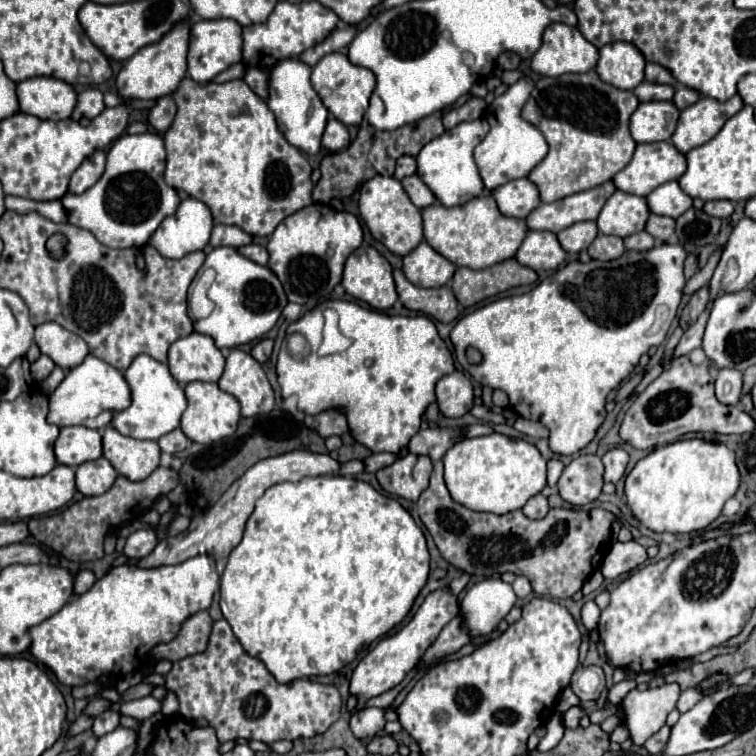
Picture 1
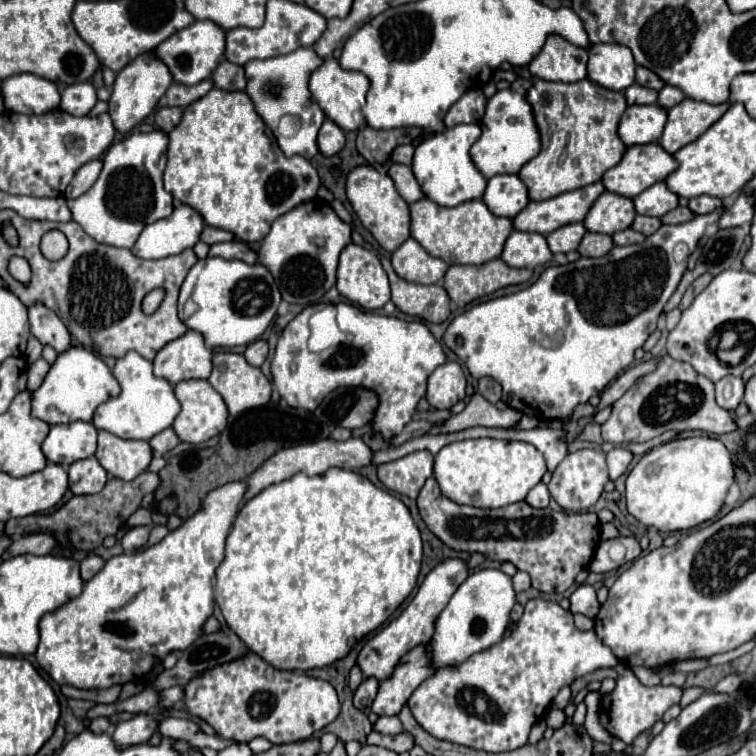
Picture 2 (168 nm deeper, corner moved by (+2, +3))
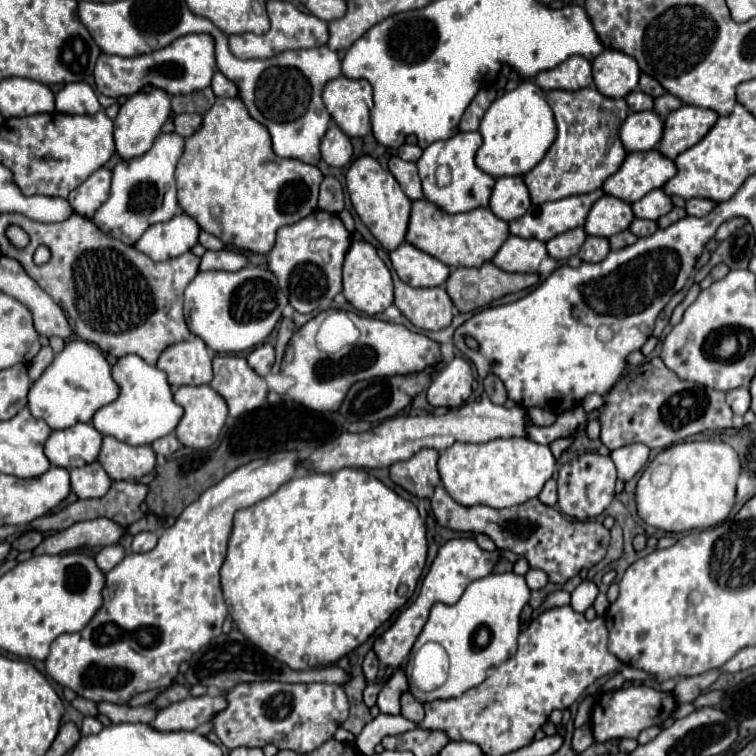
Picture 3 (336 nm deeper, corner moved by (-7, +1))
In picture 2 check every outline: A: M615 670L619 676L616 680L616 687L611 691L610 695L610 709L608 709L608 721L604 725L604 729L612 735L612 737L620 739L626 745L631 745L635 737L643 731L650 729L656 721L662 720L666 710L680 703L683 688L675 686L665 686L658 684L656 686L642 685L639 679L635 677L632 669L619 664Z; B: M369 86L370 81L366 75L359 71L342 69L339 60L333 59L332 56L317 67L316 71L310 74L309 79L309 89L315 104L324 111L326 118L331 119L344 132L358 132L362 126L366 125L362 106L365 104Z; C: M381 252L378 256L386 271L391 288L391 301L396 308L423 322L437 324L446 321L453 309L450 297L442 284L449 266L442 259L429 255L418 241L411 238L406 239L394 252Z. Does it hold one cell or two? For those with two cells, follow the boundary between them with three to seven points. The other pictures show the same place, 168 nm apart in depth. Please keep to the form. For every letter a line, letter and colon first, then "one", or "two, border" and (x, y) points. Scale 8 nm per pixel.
A: one
B: one
C: two, border (391, 252), (391, 267), (401, 278), (421, 284), (441, 283)

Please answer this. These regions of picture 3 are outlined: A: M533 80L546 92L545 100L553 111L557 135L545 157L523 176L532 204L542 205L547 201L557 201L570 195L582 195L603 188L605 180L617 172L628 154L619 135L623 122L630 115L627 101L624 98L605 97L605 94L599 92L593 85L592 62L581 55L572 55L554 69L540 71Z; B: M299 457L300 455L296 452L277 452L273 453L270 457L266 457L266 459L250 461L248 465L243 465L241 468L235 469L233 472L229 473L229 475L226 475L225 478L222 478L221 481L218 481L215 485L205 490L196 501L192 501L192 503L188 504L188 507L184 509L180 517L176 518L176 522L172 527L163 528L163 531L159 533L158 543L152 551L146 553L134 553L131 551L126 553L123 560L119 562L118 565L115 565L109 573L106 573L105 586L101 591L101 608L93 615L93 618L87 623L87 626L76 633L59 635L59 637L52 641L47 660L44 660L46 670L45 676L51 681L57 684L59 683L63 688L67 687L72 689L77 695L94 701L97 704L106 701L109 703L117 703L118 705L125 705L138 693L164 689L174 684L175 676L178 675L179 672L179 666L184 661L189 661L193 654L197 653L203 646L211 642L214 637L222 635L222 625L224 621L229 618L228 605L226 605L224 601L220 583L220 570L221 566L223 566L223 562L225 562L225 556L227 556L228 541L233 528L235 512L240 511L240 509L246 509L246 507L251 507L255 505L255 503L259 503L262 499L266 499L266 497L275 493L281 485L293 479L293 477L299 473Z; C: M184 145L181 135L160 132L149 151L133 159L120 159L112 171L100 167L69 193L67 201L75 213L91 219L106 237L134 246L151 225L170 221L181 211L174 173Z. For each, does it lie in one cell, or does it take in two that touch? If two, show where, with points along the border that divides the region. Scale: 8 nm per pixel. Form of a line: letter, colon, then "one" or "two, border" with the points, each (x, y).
A: two, border (592, 85), (584, 86), (577, 90), (557, 88), (546, 92)
B: one
C: two, border (112, 171), (108, 194), (94, 211), (92, 218)

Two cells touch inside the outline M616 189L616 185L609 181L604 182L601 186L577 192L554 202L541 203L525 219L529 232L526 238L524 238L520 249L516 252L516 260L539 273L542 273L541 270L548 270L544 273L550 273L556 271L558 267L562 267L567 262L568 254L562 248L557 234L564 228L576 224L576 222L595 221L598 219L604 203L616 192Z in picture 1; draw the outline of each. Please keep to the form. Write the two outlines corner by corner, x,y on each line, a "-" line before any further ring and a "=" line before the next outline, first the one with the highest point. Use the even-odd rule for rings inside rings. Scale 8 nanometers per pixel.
609,181
554,202
541,203
525,219
529,231
549,231
557,235
576,222
595,221
616,189
=
531,230
524,238
515,258
532,270
539,273
542,273
541,270
548,270
544,273
550,273
567,262
568,254
553,232

